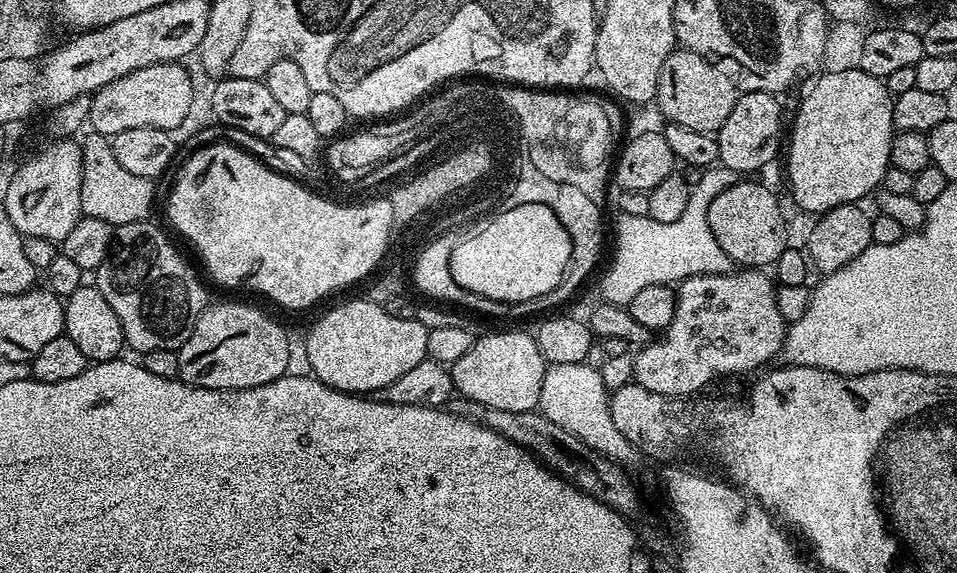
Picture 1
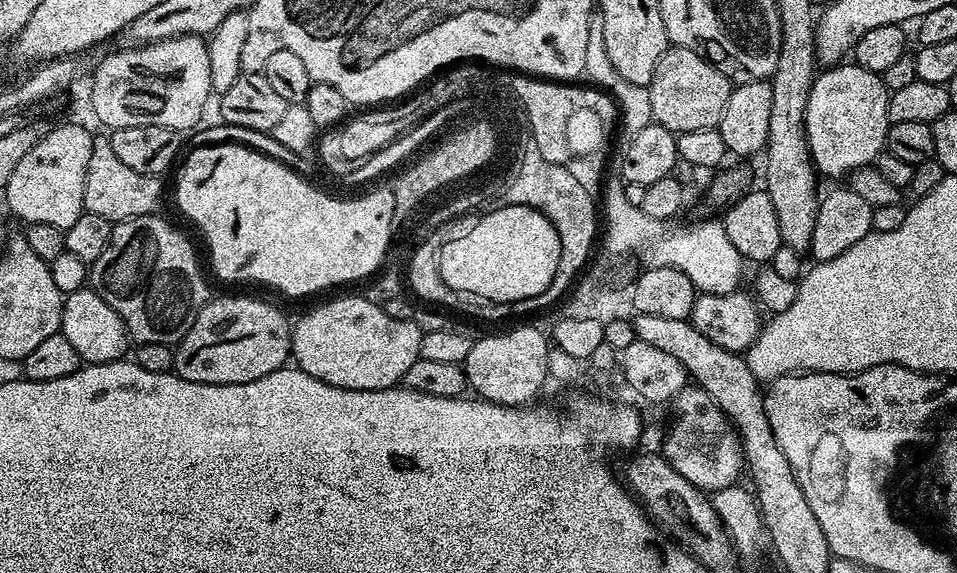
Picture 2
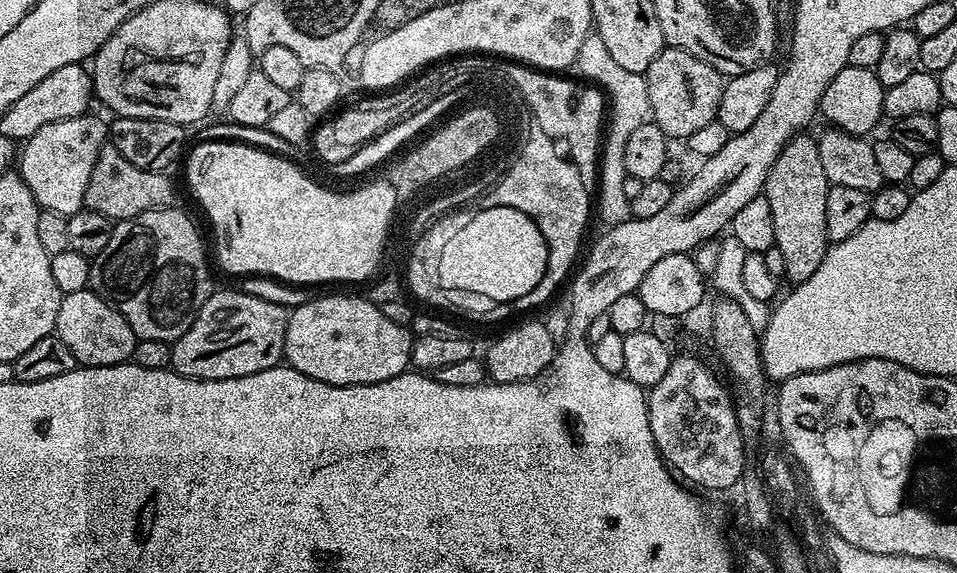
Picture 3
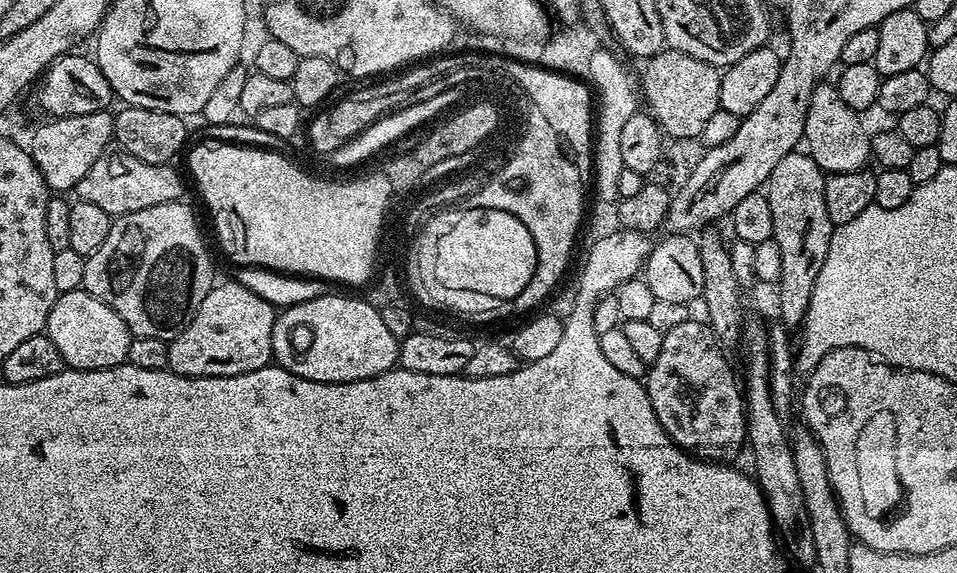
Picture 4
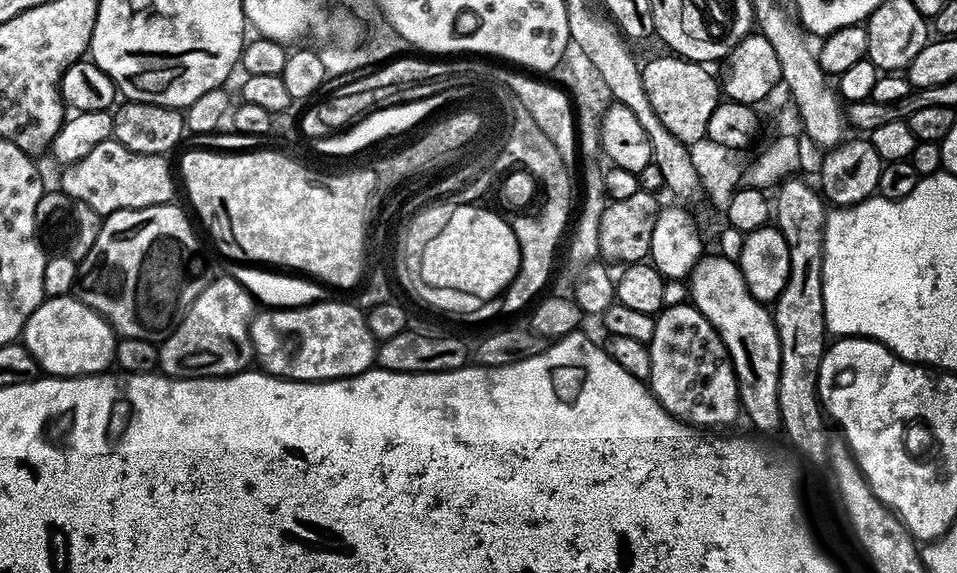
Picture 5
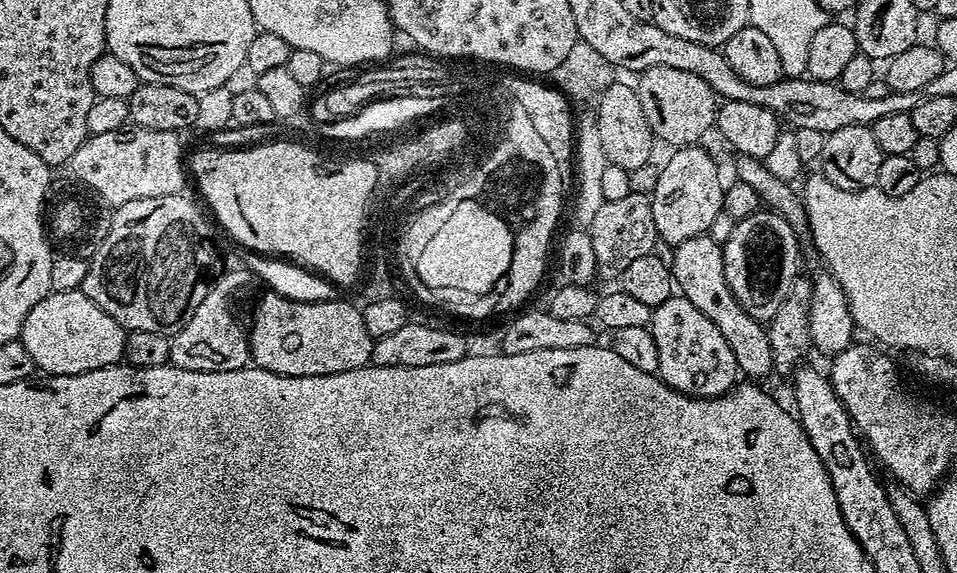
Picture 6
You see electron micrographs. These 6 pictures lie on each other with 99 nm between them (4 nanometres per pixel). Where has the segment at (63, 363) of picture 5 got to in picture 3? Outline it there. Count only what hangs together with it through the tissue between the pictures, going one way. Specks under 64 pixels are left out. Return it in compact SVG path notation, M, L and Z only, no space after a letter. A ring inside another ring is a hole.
M88 288L74 294L61 295L54 334L62 342L66 342L66 346L70 346L70 354L74 354L77 365L89 368L131 361L138 339L134 330L130 330L130 322L126 322L126 318L110 307L97 292Z

